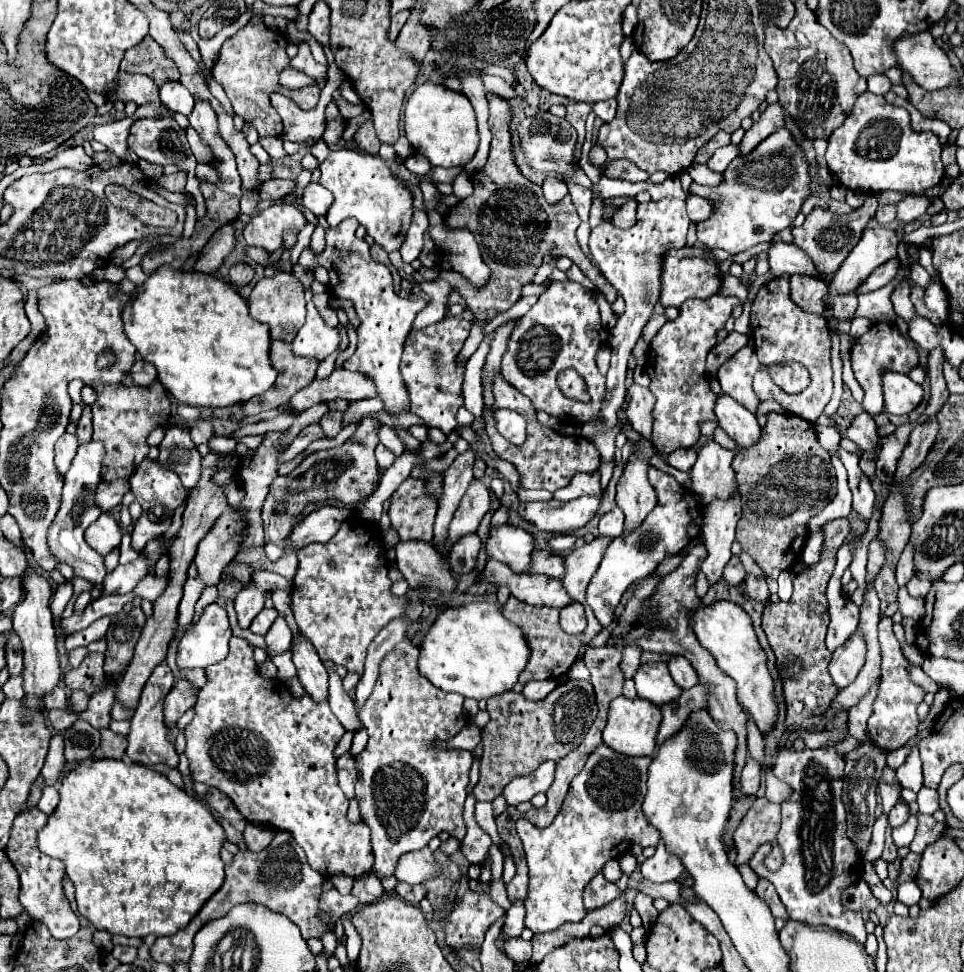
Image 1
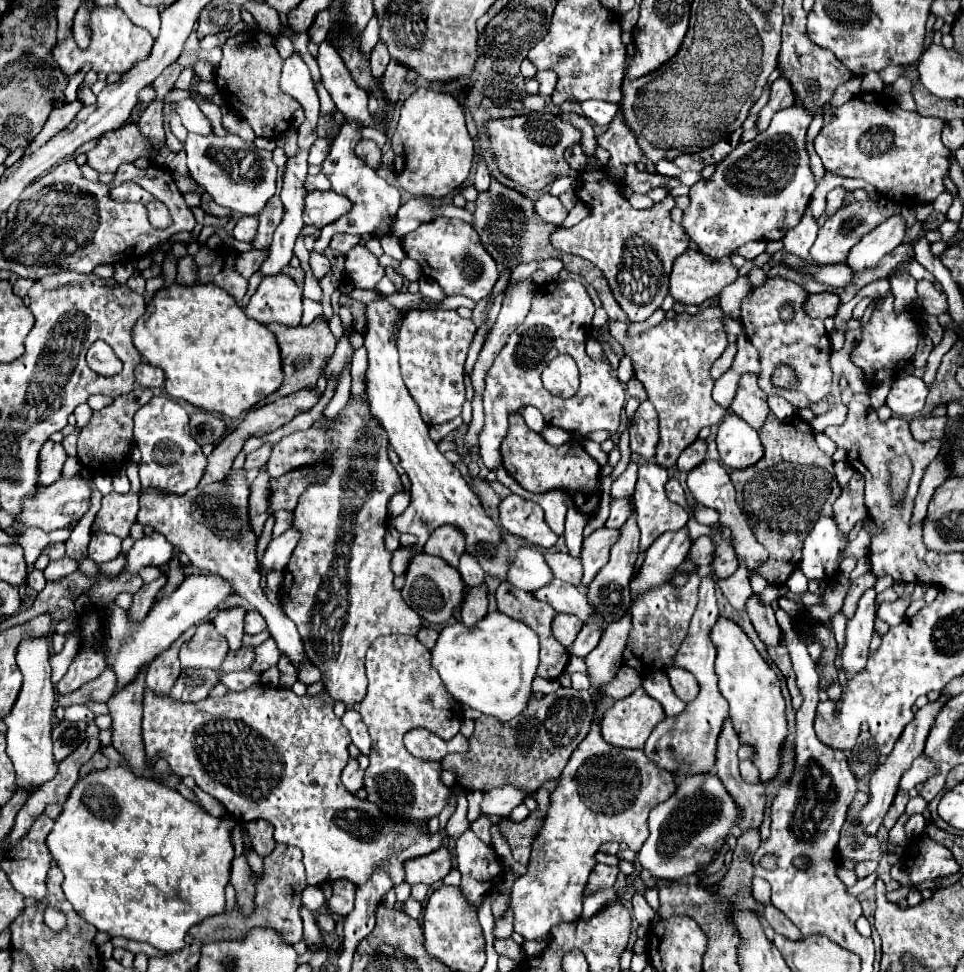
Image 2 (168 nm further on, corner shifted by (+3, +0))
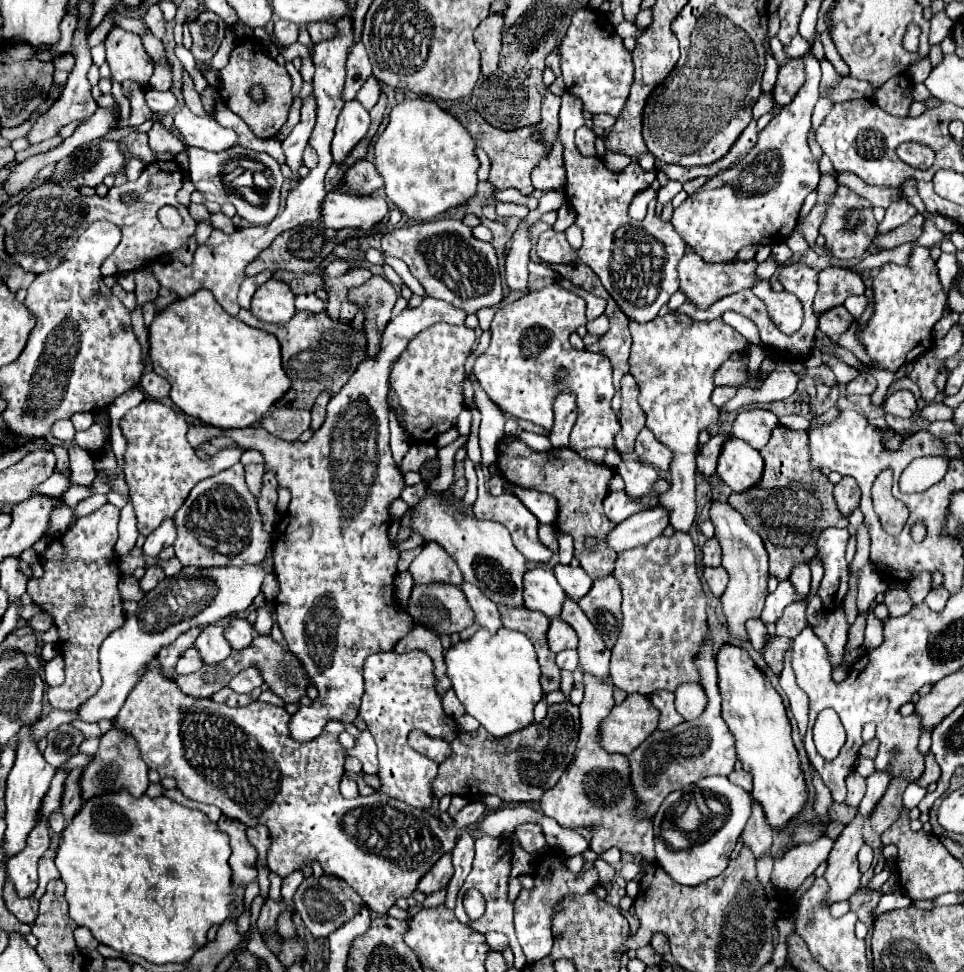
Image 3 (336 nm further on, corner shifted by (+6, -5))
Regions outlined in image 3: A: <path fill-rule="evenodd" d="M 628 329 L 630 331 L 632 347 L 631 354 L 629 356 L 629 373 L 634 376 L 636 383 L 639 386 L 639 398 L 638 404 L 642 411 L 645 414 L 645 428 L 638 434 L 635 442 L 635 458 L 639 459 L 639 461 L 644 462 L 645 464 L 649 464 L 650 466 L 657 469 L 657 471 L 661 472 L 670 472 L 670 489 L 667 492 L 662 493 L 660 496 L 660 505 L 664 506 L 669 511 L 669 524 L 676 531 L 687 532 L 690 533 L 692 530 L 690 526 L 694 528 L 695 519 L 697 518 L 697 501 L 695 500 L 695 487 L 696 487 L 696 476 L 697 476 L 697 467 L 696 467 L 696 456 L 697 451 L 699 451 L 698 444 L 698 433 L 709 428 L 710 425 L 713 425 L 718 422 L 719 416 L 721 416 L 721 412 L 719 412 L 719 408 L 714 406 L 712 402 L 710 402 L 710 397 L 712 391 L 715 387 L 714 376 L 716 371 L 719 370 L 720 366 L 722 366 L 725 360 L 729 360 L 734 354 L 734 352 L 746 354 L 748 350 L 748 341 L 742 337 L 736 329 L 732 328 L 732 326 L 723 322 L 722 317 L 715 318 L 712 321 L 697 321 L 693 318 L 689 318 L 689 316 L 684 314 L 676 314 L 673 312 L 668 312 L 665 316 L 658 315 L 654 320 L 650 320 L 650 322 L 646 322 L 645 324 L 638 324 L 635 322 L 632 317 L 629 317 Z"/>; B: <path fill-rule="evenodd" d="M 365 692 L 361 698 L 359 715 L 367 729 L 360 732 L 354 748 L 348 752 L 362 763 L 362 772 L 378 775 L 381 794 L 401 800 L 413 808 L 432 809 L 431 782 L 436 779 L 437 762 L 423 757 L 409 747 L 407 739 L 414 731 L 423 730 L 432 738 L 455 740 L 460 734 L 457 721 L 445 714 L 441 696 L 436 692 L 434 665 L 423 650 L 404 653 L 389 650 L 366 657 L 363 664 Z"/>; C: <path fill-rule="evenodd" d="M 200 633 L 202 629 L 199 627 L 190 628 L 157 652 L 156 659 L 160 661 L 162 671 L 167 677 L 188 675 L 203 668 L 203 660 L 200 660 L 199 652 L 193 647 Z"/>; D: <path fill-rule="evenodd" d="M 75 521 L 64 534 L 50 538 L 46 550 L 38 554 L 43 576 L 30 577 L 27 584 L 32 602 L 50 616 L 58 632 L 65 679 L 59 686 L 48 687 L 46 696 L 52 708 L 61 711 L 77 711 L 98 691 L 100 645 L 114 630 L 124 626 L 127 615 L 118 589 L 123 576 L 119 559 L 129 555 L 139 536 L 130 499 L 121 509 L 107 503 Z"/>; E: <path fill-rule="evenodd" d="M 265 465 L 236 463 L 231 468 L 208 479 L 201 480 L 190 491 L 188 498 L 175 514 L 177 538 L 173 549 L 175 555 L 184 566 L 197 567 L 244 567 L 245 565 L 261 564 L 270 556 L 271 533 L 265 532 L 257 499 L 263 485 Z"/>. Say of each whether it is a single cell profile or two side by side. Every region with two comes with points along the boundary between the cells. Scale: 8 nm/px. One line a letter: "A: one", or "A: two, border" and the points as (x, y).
A: two, border (645, 428), (672, 452), (669, 471)
B: two, border (367, 728), (376, 744), (378, 774)
C: two, border (192, 647), (188, 647), (175, 661), (172, 671), (173, 676)
D: two, border (120, 509), (117, 526), (118, 536), (114, 544), (114, 551), (120, 557)
E: two, border (245, 466), (243, 468), (245, 483), (249, 491), (257, 498)

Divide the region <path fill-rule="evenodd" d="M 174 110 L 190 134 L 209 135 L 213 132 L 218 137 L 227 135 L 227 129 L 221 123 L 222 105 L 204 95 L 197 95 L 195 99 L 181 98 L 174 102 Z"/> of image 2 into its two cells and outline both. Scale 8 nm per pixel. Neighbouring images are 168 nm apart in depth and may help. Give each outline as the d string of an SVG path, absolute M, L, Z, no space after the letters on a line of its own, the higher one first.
M197 95L194 100L199 107L199 110L203 112L203 115L205 115L211 123L212 132L218 137L226 137L227 129L225 129L223 123L221 123L222 105L214 103L204 95Z
M193 97L181 98L174 102L174 110L179 116L184 127L190 134L209 135L212 132L212 125L199 110Z

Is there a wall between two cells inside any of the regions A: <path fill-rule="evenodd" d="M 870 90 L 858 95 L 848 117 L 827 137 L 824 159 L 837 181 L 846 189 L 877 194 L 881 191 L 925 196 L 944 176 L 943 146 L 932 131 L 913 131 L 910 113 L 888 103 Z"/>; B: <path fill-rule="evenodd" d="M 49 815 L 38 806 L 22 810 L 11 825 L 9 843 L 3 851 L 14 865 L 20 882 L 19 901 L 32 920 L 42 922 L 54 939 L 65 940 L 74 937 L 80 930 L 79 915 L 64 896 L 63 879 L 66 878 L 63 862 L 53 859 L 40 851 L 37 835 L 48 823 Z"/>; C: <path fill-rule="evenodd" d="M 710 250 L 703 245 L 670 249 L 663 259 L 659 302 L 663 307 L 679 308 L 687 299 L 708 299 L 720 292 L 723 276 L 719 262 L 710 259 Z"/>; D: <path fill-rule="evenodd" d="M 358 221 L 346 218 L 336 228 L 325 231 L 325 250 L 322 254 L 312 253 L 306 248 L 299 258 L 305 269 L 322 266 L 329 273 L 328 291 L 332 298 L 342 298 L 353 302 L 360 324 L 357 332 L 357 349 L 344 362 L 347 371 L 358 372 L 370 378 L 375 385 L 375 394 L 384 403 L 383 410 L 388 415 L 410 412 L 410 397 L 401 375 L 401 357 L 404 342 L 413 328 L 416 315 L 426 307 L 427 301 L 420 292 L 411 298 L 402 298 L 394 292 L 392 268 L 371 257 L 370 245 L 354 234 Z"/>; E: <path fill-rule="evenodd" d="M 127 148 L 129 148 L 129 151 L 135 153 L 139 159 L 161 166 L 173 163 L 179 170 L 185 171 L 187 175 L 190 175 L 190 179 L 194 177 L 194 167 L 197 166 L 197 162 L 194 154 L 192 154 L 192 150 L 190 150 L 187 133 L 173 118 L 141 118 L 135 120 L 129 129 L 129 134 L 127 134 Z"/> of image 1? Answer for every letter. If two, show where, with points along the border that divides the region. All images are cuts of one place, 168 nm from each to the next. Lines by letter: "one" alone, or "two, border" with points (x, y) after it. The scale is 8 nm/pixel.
A: one
B: one
C: one
D: one
E: one

